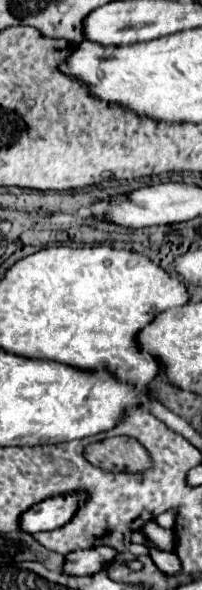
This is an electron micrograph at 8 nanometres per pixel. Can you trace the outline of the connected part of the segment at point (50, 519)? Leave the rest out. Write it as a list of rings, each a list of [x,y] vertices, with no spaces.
[[[76,491],[76,493],[66,493],[60,497],[44,499],[28,513],[24,513],[20,525],[28,533],[38,533],[38,531],[52,531],[58,527],[64,527],[66,523],[72,521],[76,511],[84,505],[86,493]]]

